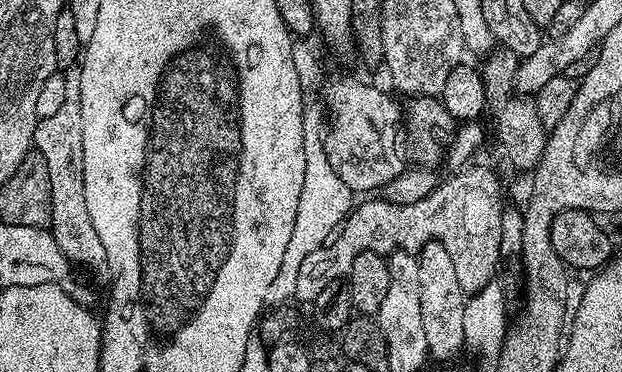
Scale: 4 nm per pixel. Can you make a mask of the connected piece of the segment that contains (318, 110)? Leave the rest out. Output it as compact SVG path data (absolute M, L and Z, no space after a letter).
M311 93L303 96L303 148L305 149L305 185L301 185L301 201L297 201L297 221L293 221L293 233L289 236L289 249L285 249L285 261L277 269L275 287L283 295L294 296L297 285L297 271L301 261L323 246L339 230L345 216L353 206L353 192L341 177L337 177L329 157L325 157L323 136L325 134L325 108Z

